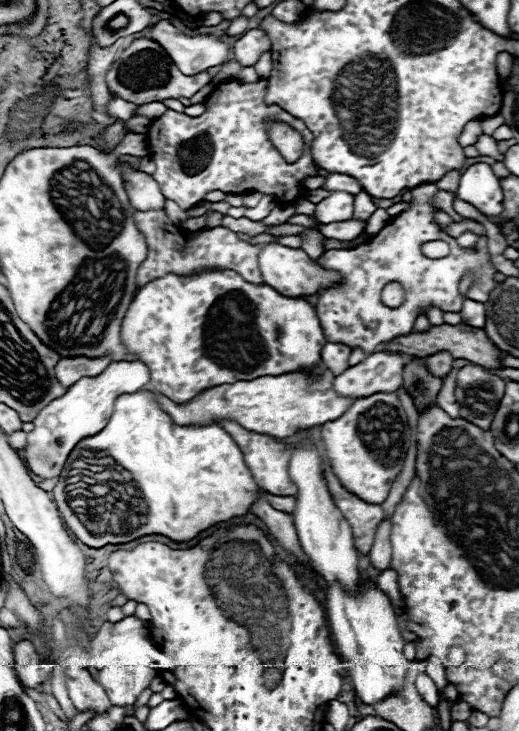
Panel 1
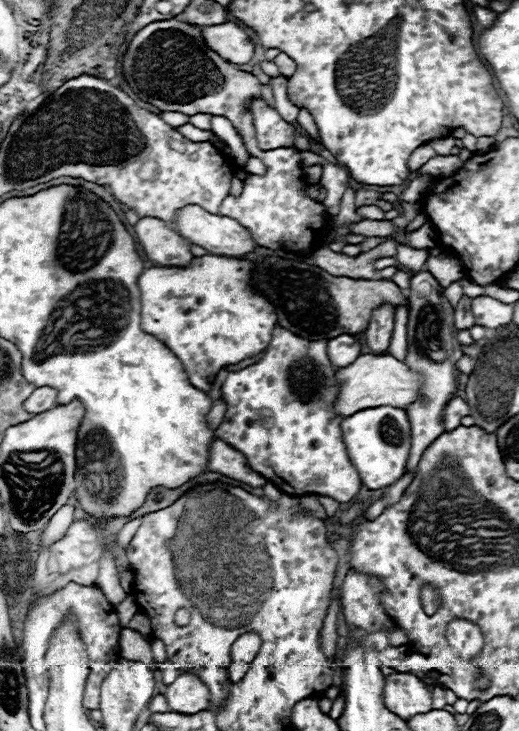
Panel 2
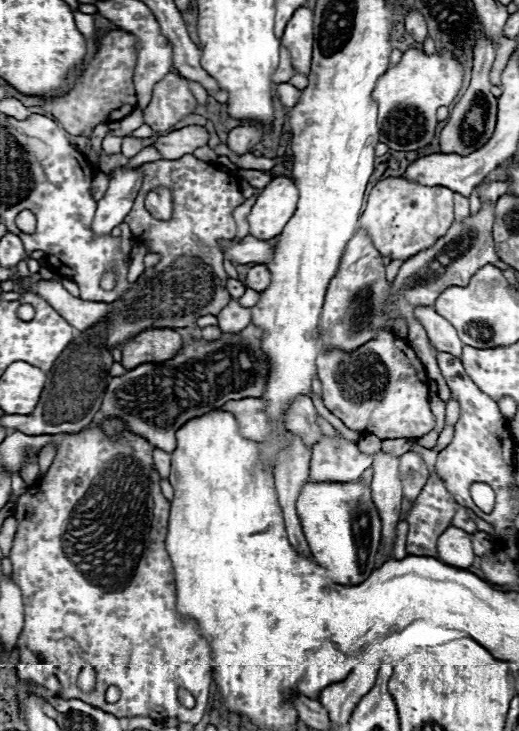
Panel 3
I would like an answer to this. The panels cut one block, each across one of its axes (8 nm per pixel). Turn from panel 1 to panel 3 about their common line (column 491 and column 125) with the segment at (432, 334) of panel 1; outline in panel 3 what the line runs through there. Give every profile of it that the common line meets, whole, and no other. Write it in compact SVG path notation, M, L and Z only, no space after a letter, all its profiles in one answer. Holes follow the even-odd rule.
M148 328L128 338L122 348L122 366L132 370L144 362L164 362L180 350L182 336L168 328Z

